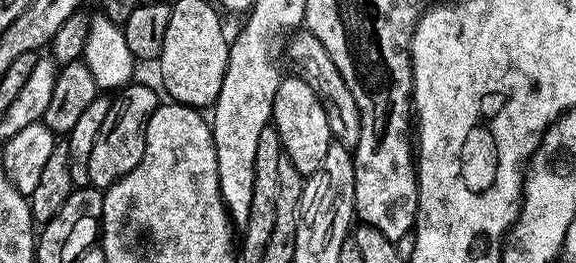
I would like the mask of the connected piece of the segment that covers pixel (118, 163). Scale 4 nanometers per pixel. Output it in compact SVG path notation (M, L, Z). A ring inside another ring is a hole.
M131 83L125 86L111 100L108 116L100 126L100 135L96 135L92 155L88 155L88 179L95 189L103 191L109 189L111 185L124 179L124 175L128 175L128 171L132 171L132 167L136 167L140 159L144 159L148 119L152 119L152 115L157 111L160 98L158 98L157 88L154 90L150 85L138 84Z

